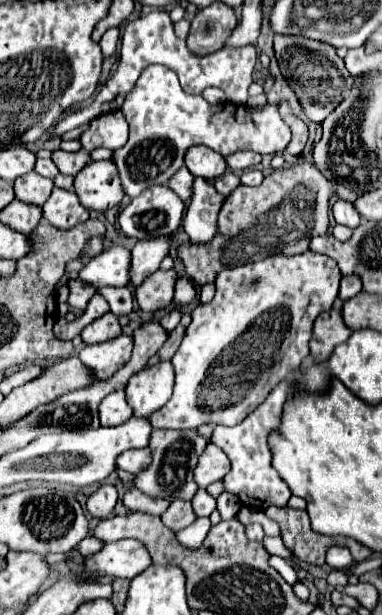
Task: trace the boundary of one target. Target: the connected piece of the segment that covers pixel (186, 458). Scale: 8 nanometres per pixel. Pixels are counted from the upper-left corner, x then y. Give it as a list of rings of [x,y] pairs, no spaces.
[[[153,430],[149,448],[153,450],[153,464],[137,474],[133,484],[127,484],[127,490],[139,488],[145,494],[155,494],[157,498],[167,500],[191,500],[197,492],[197,484],[193,480],[193,468],[197,466],[197,458],[205,450],[207,440],[197,430]]]

